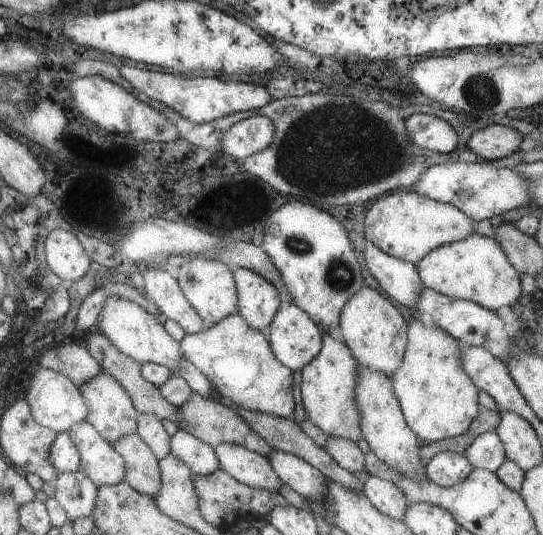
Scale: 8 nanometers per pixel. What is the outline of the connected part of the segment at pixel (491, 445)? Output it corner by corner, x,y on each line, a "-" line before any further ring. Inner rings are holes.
494,431
475,437
463,454
473,468
493,473
506,460
503,444

